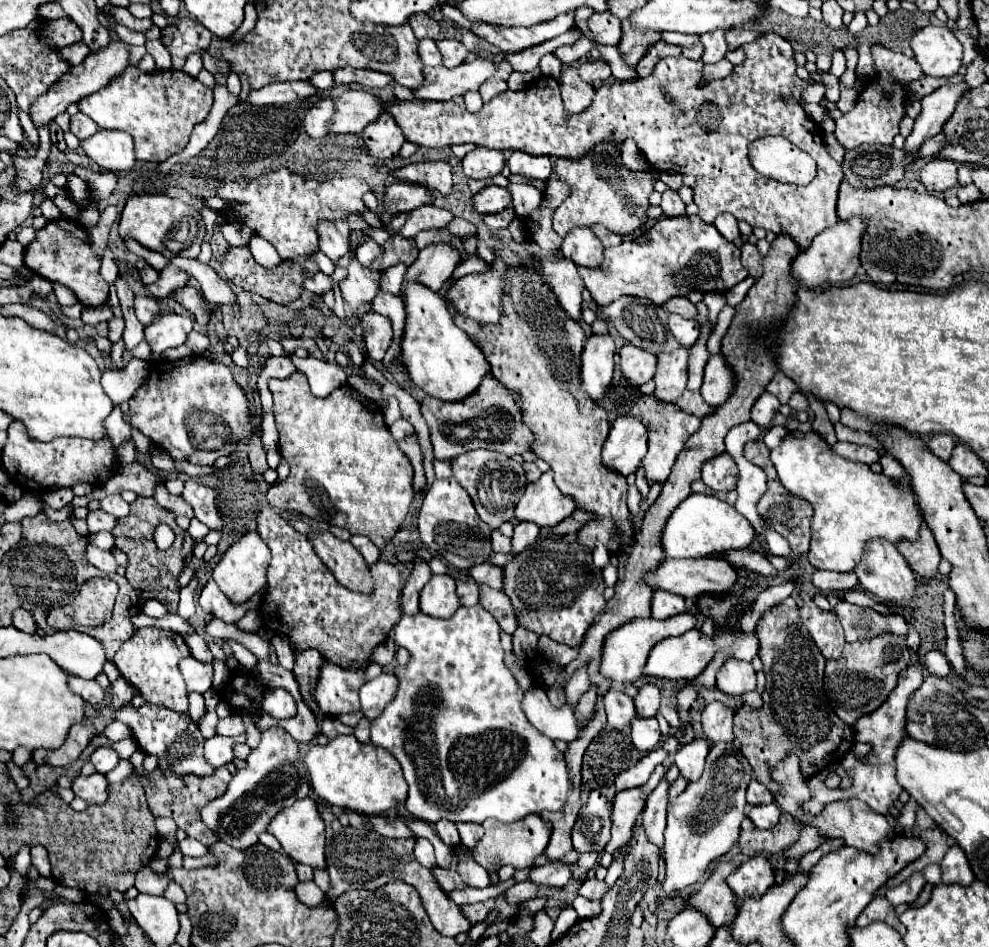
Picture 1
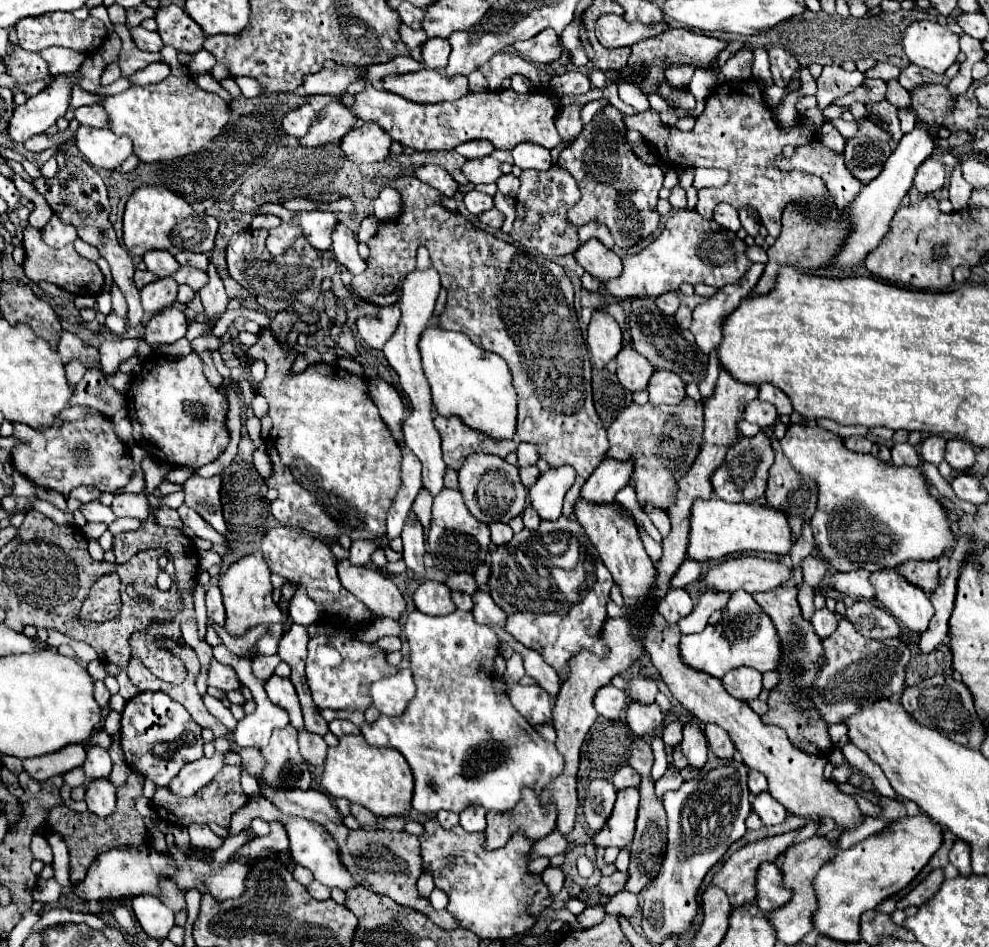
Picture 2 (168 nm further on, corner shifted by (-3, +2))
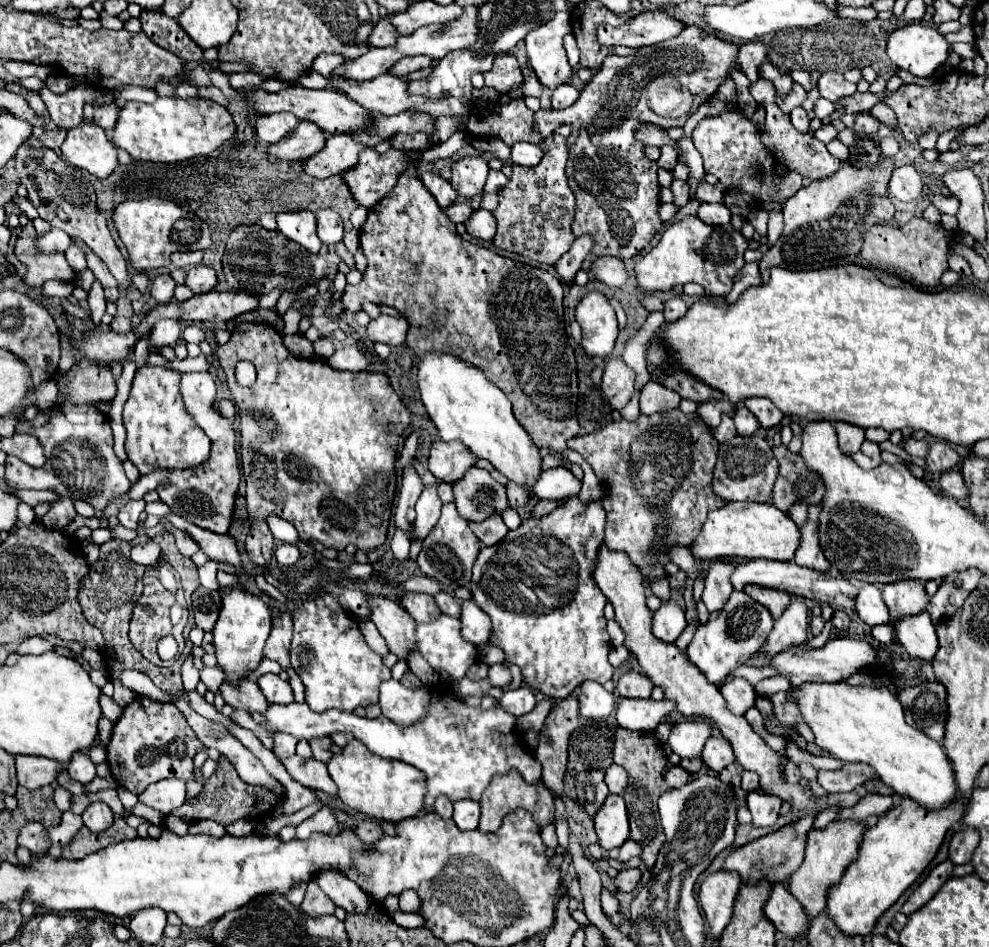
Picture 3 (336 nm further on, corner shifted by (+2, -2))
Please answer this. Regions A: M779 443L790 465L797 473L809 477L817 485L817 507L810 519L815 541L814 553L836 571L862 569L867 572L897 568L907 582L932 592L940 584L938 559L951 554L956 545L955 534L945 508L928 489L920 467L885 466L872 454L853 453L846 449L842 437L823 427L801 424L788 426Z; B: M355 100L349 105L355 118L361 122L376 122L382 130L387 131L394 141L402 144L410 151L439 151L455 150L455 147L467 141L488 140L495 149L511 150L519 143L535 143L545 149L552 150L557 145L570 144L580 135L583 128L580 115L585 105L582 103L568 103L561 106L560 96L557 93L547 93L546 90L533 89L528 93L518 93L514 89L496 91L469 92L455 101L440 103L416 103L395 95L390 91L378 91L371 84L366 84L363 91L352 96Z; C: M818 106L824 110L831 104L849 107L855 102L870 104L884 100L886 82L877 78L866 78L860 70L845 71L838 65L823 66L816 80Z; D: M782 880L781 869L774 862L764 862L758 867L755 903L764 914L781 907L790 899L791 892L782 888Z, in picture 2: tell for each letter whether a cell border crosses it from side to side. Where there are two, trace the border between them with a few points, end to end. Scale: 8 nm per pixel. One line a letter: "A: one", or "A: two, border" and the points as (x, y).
A: two, border (937, 560), (910, 559), (896, 567)
B: two, border (560, 105), (555, 115), (554, 123), (555, 129), (563, 141)
C: two, border (867, 78), (848, 94), (839, 96), (833, 103)
D: one

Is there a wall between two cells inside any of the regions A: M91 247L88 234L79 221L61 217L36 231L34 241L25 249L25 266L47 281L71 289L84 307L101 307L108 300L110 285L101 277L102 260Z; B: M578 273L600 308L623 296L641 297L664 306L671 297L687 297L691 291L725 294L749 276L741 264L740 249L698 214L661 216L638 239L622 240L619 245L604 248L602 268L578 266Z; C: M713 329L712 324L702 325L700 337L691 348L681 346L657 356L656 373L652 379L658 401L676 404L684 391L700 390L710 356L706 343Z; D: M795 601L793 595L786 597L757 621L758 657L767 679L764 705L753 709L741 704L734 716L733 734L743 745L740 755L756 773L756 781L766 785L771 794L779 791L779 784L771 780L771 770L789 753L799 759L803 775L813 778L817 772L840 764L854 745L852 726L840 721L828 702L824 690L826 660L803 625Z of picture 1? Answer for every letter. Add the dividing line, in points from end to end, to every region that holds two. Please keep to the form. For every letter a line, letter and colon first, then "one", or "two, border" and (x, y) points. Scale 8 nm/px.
A: one
B: one
C: two, border (689, 348), (686, 363), (686, 389)
D: one

